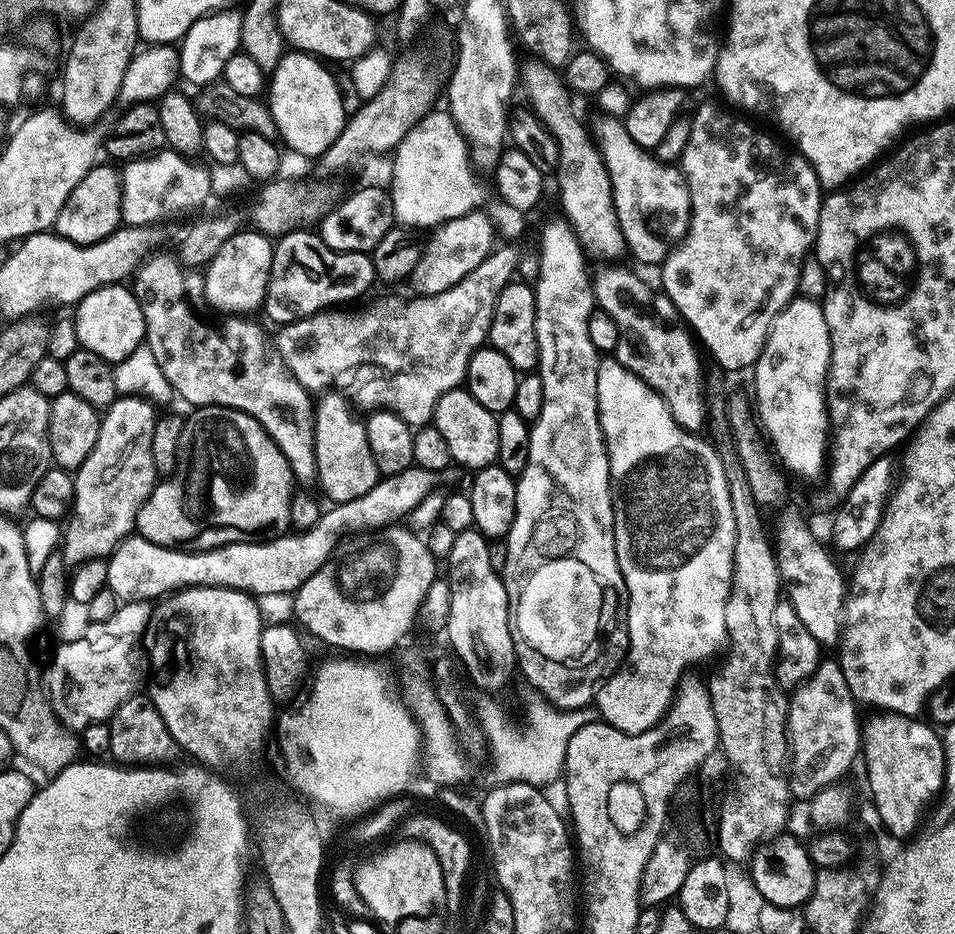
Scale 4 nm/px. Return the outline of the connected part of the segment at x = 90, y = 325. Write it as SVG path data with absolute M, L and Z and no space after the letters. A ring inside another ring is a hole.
M123 283L108 284L94 290L80 299L74 308L74 319L78 330L78 342L81 348L98 354L98 358L115 366L134 354L137 346L145 343L144 315L131 287Z

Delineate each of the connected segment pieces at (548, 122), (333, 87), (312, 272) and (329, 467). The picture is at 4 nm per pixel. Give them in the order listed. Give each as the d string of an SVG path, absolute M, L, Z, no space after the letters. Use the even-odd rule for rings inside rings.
M528 58L519 69L518 80L522 88L524 84L524 92L528 95L527 107L544 123L545 130L552 135L558 148L554 179L560 187L560 204L564 207L563 219L567 220L574 230L585 257L592 259L593 256L596 260L604 260L600 262L619 261L616 259L622 254L625 255L626 245L612 201L610 174L606 170L589 125L580 121L580 116L572 105L574 96L565 77L543 60Z
M289 51L270 73L270 83L266 88L266 103L272 111L279 139L285 145L288 143L300 156L323 157L328 147L339 138L340 131L346 123L346 111L344 112L344 100L340 97L340 88L336 85L335 78L323 66L325 67L317 57L309 56L307 52Z
M312 230L288 232L275 241L270 262L270 278L262 305L276 326L292 324L315 316L318 312L344 306L347 300L356 300L377 283L371 255L367 252L339 252L330 250L326 242Z
M324 394L319 397L318 403L314 408L314 435L316 438L316 471L315 477L319 480L320 484L326 495L329 496L329 501L332 504L341 504L342 502L350 502L354 498L362 498L362 494L366 494L368 490L376 485L377 480L381 479L380 471L378 466L374 462L374 454L370 454L370 442L366 438L366 430L364 429L364 420L361 417L356 417L357 413L354 411L353 405L349 403L347 399L344 400L340 396L328 396L332 394Z

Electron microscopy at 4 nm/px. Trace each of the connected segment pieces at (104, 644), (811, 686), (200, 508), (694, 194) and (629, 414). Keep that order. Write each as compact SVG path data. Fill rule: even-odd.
M121 603L108 620L89 623L84 636L66 641L57 650L56 664L46 668L46 692L49 697L60 695L59 707L68 711L66 720L73 729L111 720L122 702L137 695L136 651L141 651L149 615L147 603Z
M821 659L814 674L791 693L788 701L788 747L790 763L786 768L788 790L793 797L807 802L824 788L835 785L836 780L852 763L857 763L862 748L862 720L856 717L858 701L852 696L850 686L846 686L846 674L840 669L839 659Z
M211 404L205 408L196 408L193 413L192 417L189 415L184 421L180 449L176 459L176 468L172 475L163 477L156 484L152 495L146 498L144 505L138 510L135 525L135 531L138 535L150 542L154 542L158 546L178 548L185 552L205 552L211 548L225 548L228 544L255 544L265 540L275 540L277 536L287 533L292 523L290 506L292 505L292 497L294 495L294 487L292 488L294 473L282 450L272 440L272 435L250 413L243 412L238 408L227 408L221 404ZM260 519L264 519L260 524L260 528L252 528L252 524L258 523Z
M700 104L696 112L691 113L692 125L690 126L689 141L686 142L684 152L678 159L678 167L684 174L684 184L690 194L690 206L692 213L688 219L688 232L679 240L675 248L669 252L659 269L660 280L664 283L663 295L672 299L676 311L680 313L685 325L698 337L699 343L705 344L713 358L717 360L719 367L725 373L731 374L739 368L751 369L760 357L760 351L764 348L764 340L772 325L772 320L785 306L794 299L798 292L798 278L800 277L800 265L805 256L813 251L816 243L816 231L820 221L820 206L822 203L822 189L812 164L799 152L791 147L783 148L772 136L759 132L752 124L739 120L732 112L719 108L716 104Z
M614 358L601 359L598 366L598 410L600 411L600 429L604 435L604 444L608 448L608 472L612 475L612 509L614 510L614 550L618 558L618 566L622 570L626 608L628 604L628 661L605 679L596 689L594 707L599 719L605 724L614 726L626 734L638 734L653 728L668 713L672 698L682 677L689 671L691 664L706 656L719 653L725 647L726 634L726 598L732 585L732 567L734 566L734 510L730 510L730 490L726 482L726 474L722 470L720 456L703 435L688 432L672 416L666 402L642 378L635 376L626 366L622 366Z

